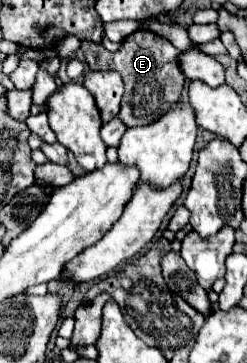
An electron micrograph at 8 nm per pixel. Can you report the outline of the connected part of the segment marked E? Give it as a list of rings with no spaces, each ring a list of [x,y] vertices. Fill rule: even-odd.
[[[138,29],[132,35],[128,35],[122,41],[122,47],[114,53],[106,51],[102,45],[92,41],[82,41],[80,51],[84,53],[90,69],[116,69],[122,75],[126,91],[122,97],[122,109],[118,117],[126,127],[154,123],[162,117],[162,113],[166,113],[170,107],[174,107],[180,101],[184,89],[184,73],[176,63],[180,51],[168,39],[146,29]],[[130,103],[132,107],[126,107]]]

